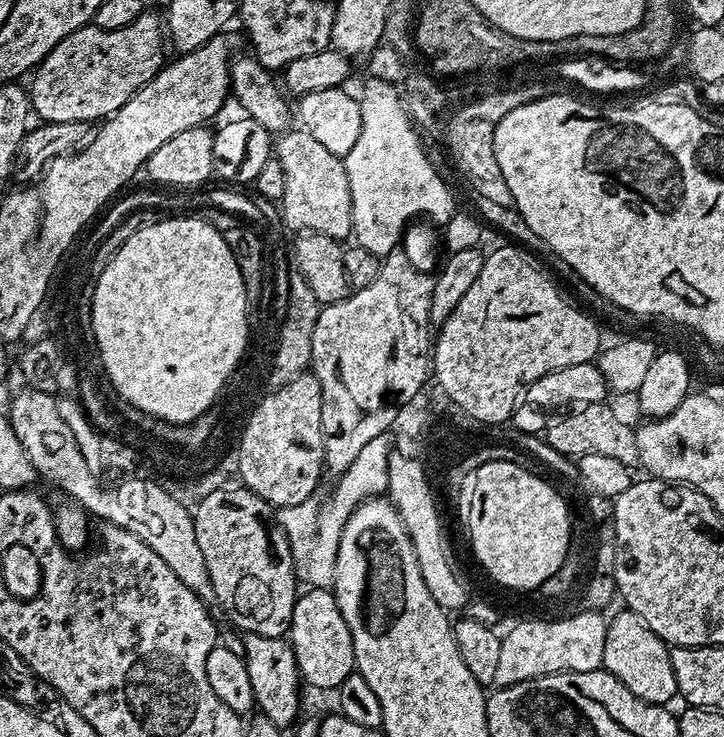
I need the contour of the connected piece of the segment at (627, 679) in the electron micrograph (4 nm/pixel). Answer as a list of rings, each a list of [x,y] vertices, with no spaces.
[[[621,610],[613,620],[609,619],[607,626],[603,671],[617,676],[628,687],[630,694],[647,704],[667,705],[667,700],[677,695],[669,645],[660,640],[658,634],[654,634],[654,630],[638,618],[638,614],[627,610]]]

